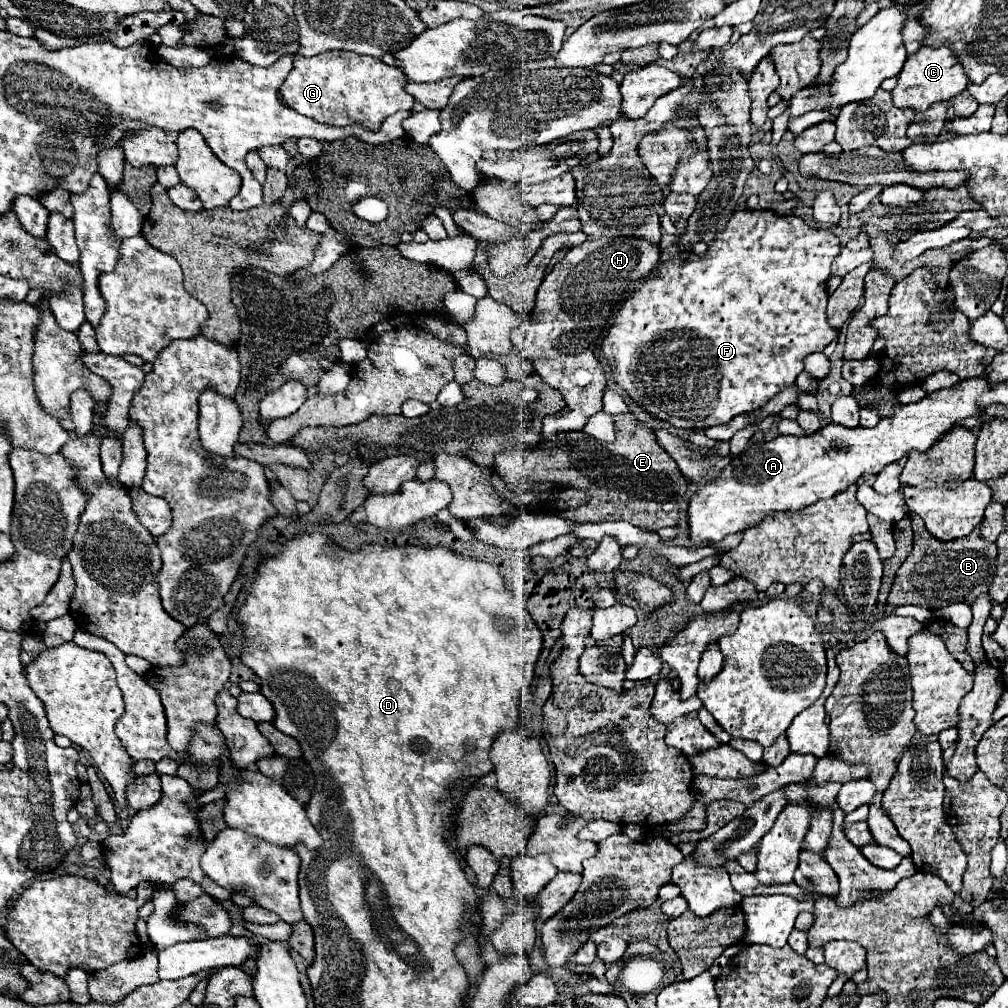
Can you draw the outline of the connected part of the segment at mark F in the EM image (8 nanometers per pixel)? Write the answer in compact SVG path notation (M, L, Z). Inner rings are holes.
M769 209L735 211L733 217L729 219L725 231L717 233L715 243L709 247L709 251L703 257L691 257L687 263L679 261L677 257L665 261L661 265L661 269L657 271L657 275L651 277L649 281L641 283L637 287L637 291L631 293L631 297L625 301L625 305L617 313L617 317L607 333L607 337L601 343L605 357L613 365L615 383L619 383L629 393L629 397L637 405L641 405L645 411L671 423L673 427L683 427L683 429L709 429L713 425L729 423L735 415L751 413L751 411L763 407L783 387L789 387L795 383L795 377L803 371L805 355L823 351L837 337L837 331L827 323L827 317L825 317L825 307L827 307L827 299L829 299L825 285L831 275L831 263L839 255L839 251L841 251L839 239L833 233L815 229L815 227L807 225L801 217L795 217L795 215L781 217Z

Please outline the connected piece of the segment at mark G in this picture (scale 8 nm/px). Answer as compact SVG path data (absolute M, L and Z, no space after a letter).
M327 51L313 57L295 55L293 69L281 85L281 95L291 109L321 123L339 127L361 123L367 129L379 129L381 121L389 115L413 107L415 99L405 93L405 83L401 69L387 65L377 57L365 57L351 51Z

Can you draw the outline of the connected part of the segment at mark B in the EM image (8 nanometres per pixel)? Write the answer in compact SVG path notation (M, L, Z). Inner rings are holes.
M913 517L913 551L907 561L899 567L885 613L891 613L897 605L921 605L927 609L939 609L951 603L967 603L971 605L981 593L989 591L995 573L995 559L997 559L997 545L981 537L981 525L969 535L959 537L957 541L937 541L929 535L921 517Z

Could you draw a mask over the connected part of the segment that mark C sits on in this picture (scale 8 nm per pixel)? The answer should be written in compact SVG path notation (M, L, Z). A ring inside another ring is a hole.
M923 45L917 53L909 55L901 73L897 75L897 87L891 91L893 103L897 107L911 107L915 111L925 111L937 101L949 101L967 87L967 77L957 55L949 47L927 47Z

